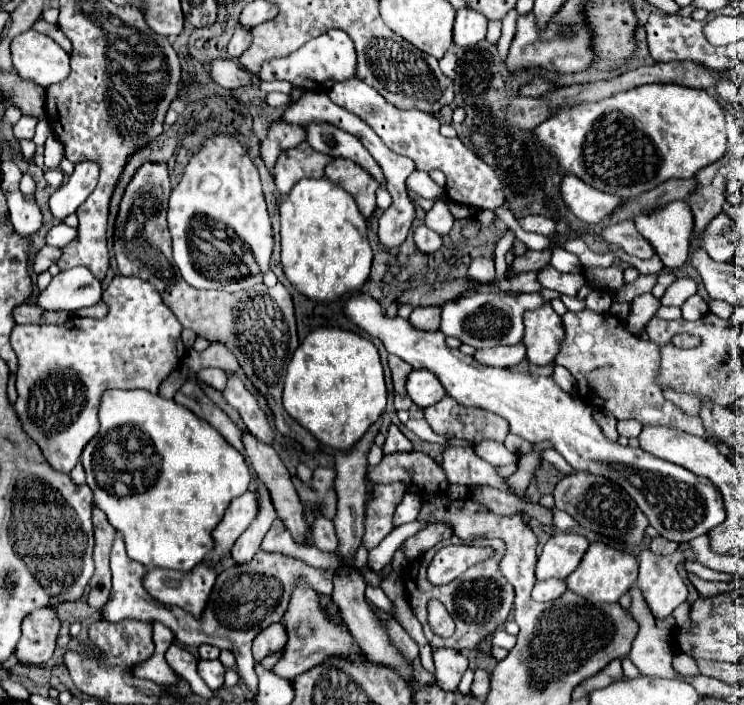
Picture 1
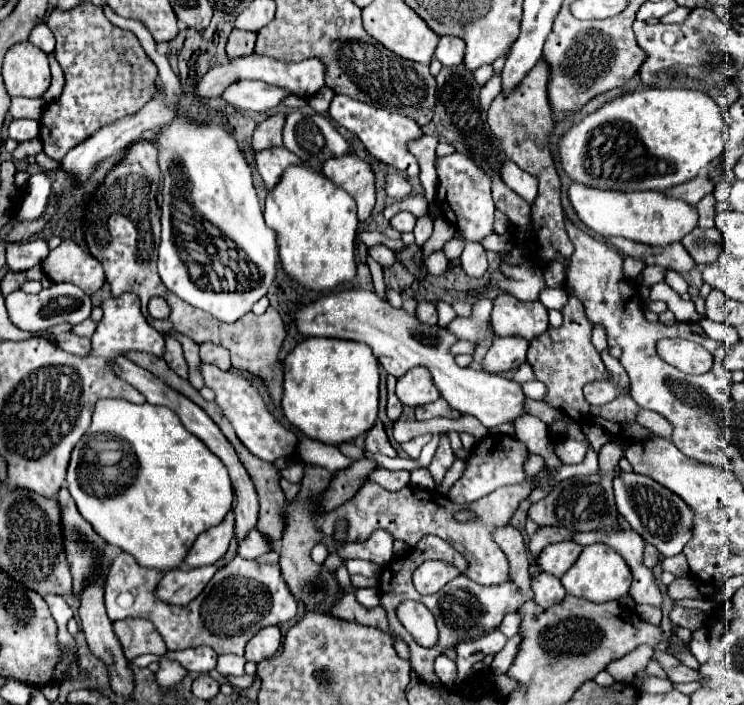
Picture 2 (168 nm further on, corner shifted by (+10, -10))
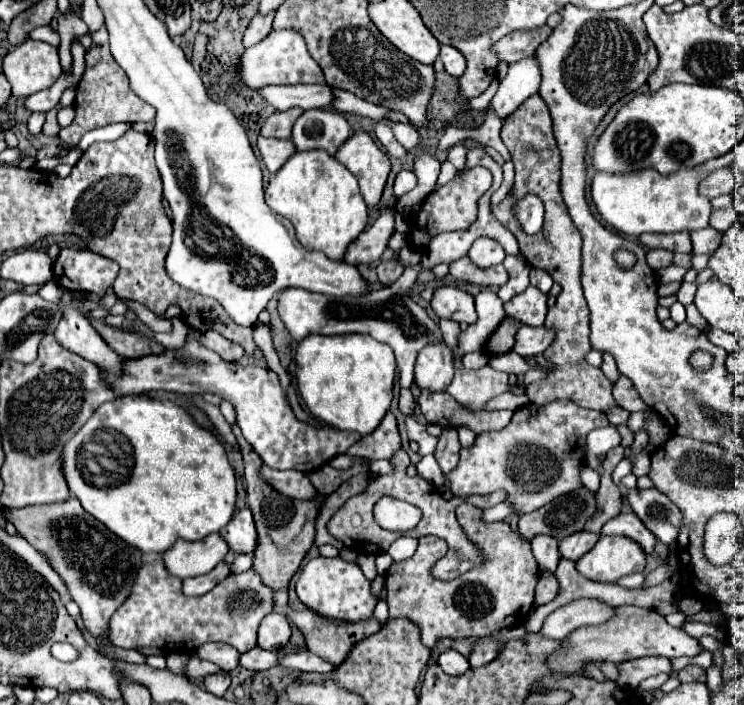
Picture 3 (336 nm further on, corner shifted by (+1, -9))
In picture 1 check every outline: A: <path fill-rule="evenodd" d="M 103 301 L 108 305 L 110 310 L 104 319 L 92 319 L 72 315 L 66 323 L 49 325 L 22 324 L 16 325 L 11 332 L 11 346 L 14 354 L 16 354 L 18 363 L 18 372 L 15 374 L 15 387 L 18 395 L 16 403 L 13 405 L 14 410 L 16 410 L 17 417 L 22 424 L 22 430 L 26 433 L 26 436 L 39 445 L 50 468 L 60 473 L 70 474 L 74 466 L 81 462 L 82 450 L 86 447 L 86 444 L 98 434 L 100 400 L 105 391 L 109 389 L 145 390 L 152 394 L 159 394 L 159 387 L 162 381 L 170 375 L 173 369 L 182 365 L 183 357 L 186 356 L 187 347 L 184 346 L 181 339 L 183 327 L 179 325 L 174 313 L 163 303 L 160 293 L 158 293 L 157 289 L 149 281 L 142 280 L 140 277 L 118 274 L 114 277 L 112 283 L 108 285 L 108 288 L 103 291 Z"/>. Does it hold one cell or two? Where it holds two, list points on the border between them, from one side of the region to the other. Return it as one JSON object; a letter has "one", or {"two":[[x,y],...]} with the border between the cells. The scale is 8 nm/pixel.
{"A":"one"}

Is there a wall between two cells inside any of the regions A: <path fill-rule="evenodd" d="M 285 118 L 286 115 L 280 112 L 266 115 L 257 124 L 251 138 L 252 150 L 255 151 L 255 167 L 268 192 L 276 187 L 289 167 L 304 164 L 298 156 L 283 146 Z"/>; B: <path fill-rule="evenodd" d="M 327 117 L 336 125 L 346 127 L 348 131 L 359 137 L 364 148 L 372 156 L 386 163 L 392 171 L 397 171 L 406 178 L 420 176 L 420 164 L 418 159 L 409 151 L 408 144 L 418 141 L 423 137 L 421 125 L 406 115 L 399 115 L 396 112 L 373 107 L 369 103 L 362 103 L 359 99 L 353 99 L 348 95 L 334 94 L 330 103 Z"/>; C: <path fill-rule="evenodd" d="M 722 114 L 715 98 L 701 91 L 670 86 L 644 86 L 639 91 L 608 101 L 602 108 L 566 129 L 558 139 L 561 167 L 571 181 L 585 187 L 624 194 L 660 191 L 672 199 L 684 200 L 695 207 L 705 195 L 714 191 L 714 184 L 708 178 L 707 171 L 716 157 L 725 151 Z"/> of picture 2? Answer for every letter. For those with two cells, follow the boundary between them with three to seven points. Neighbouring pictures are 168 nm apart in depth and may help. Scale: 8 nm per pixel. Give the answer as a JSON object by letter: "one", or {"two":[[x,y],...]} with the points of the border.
{"A":{"two":[[282,146],[270,146],[255,153]]},"B":"one","C":{"two":[[706,171],[679,185],[671,186],[665,192]]}}

